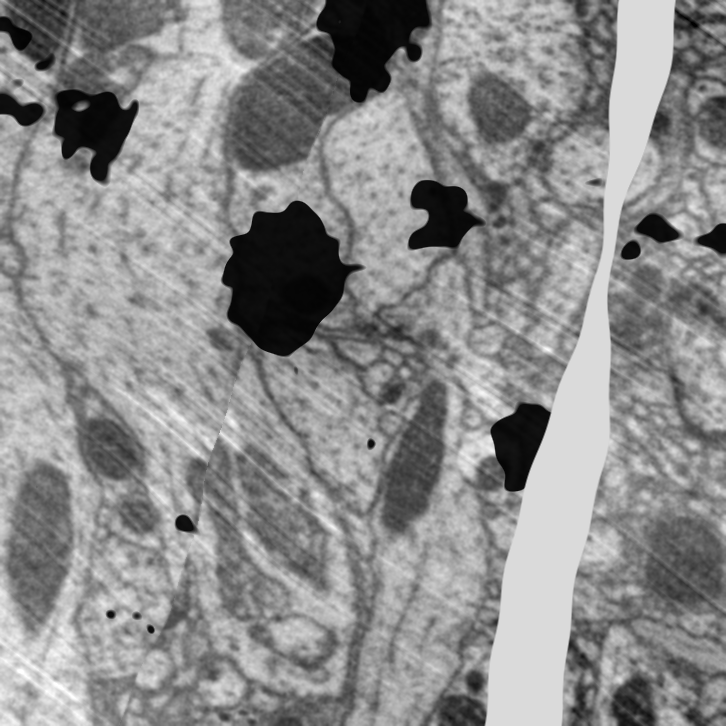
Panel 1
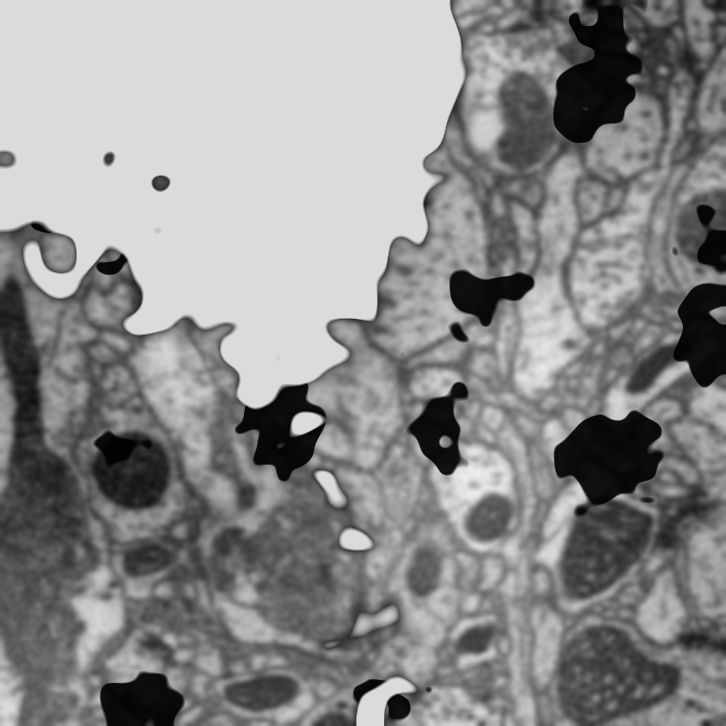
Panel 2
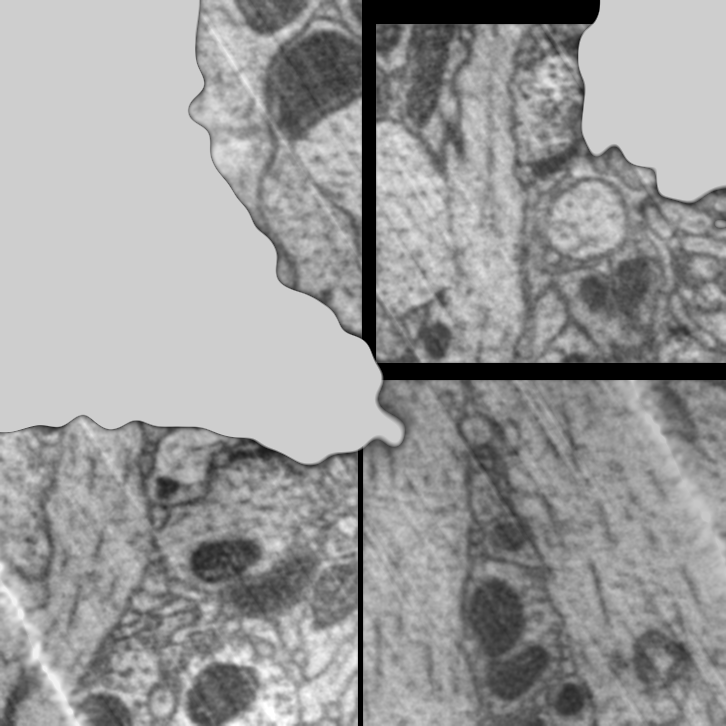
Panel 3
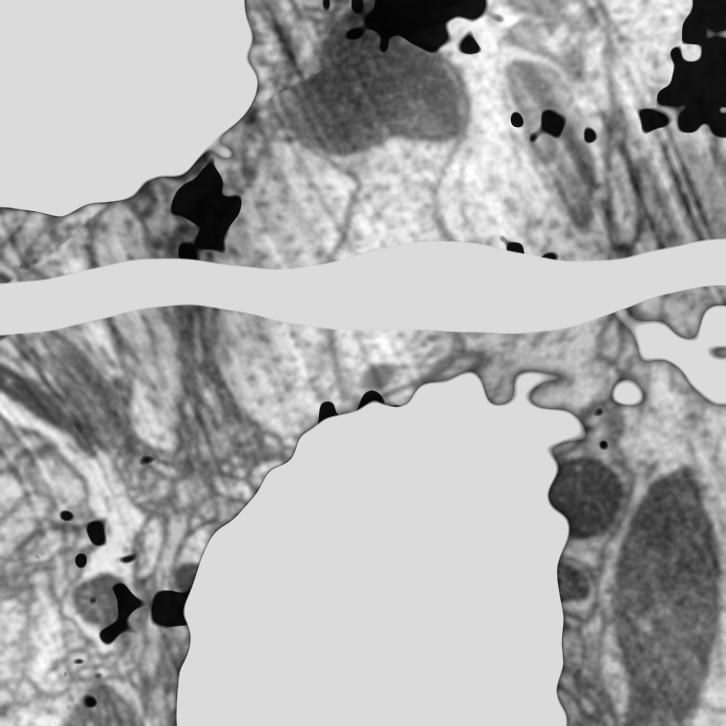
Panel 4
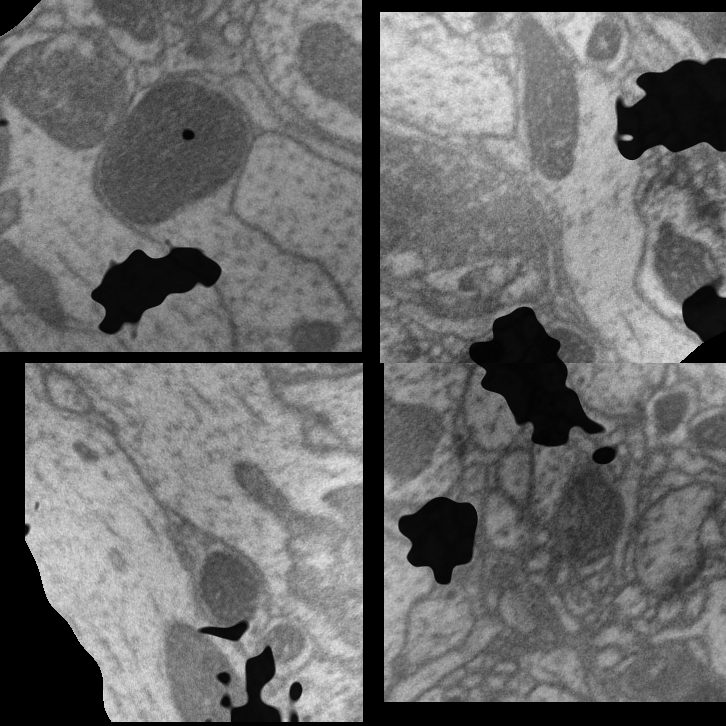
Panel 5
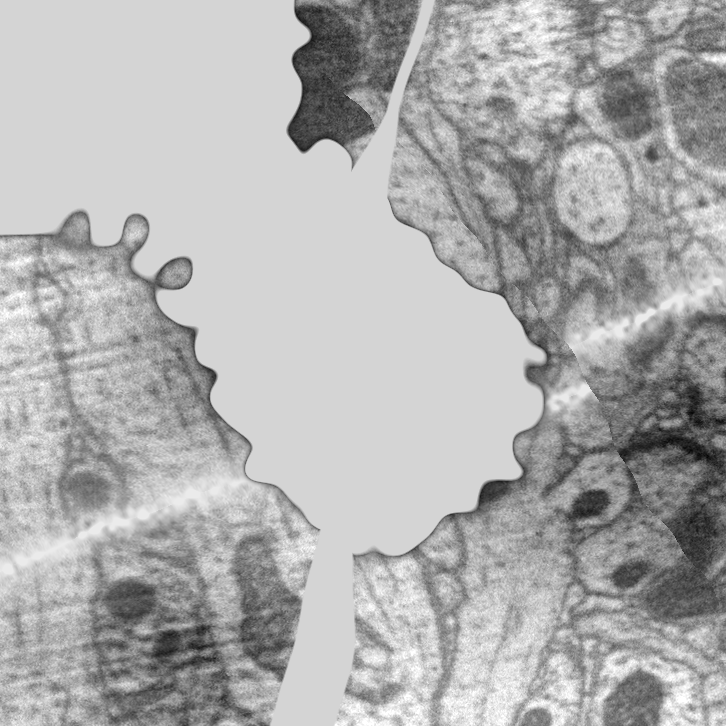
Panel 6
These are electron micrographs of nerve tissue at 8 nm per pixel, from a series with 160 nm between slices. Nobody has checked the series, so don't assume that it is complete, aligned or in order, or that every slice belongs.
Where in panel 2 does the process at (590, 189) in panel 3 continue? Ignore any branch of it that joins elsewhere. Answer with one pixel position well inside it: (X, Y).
(626, 138)

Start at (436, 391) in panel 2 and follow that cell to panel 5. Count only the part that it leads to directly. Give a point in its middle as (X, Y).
(460, 17)

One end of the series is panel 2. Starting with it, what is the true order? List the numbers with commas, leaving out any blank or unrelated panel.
2, 4, 5, 1, 6, 3

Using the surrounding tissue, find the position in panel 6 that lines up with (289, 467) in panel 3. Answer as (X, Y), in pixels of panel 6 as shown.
(705, 445)

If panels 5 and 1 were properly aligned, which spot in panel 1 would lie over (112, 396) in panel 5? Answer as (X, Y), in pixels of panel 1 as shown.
(48, 261)

